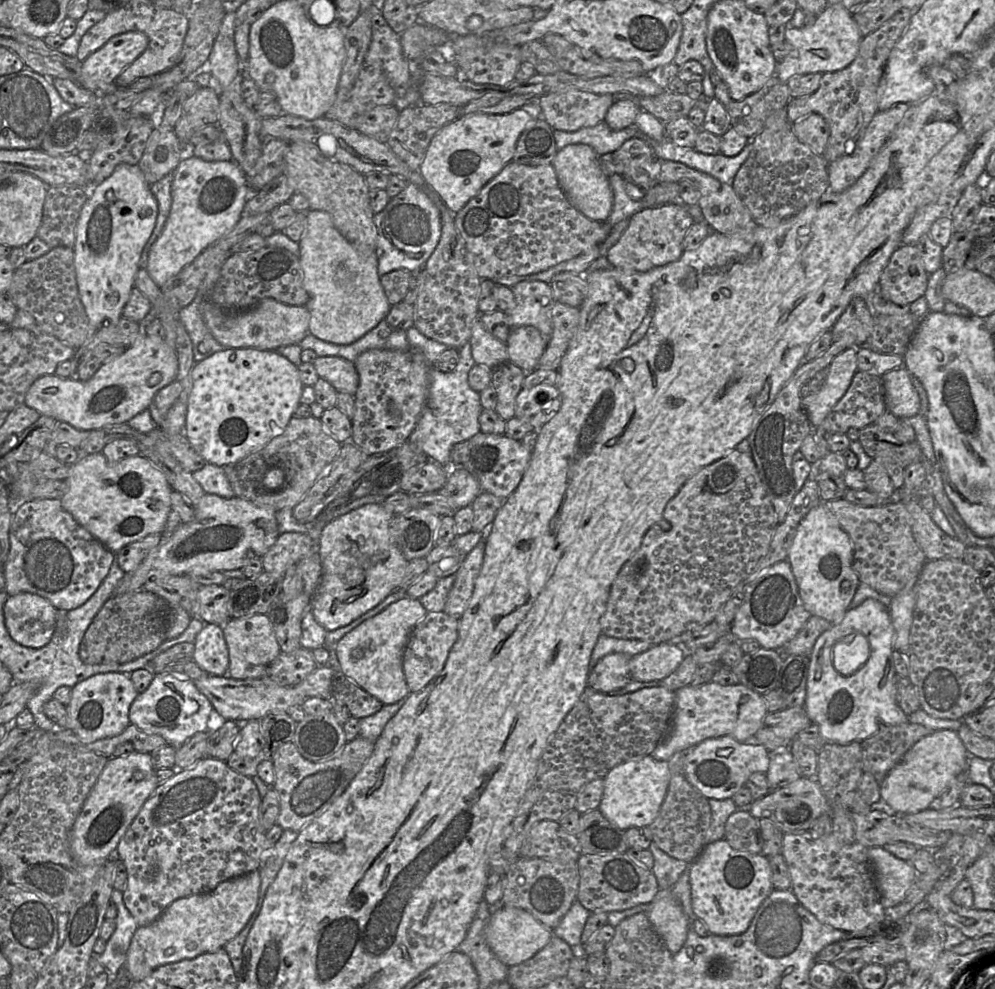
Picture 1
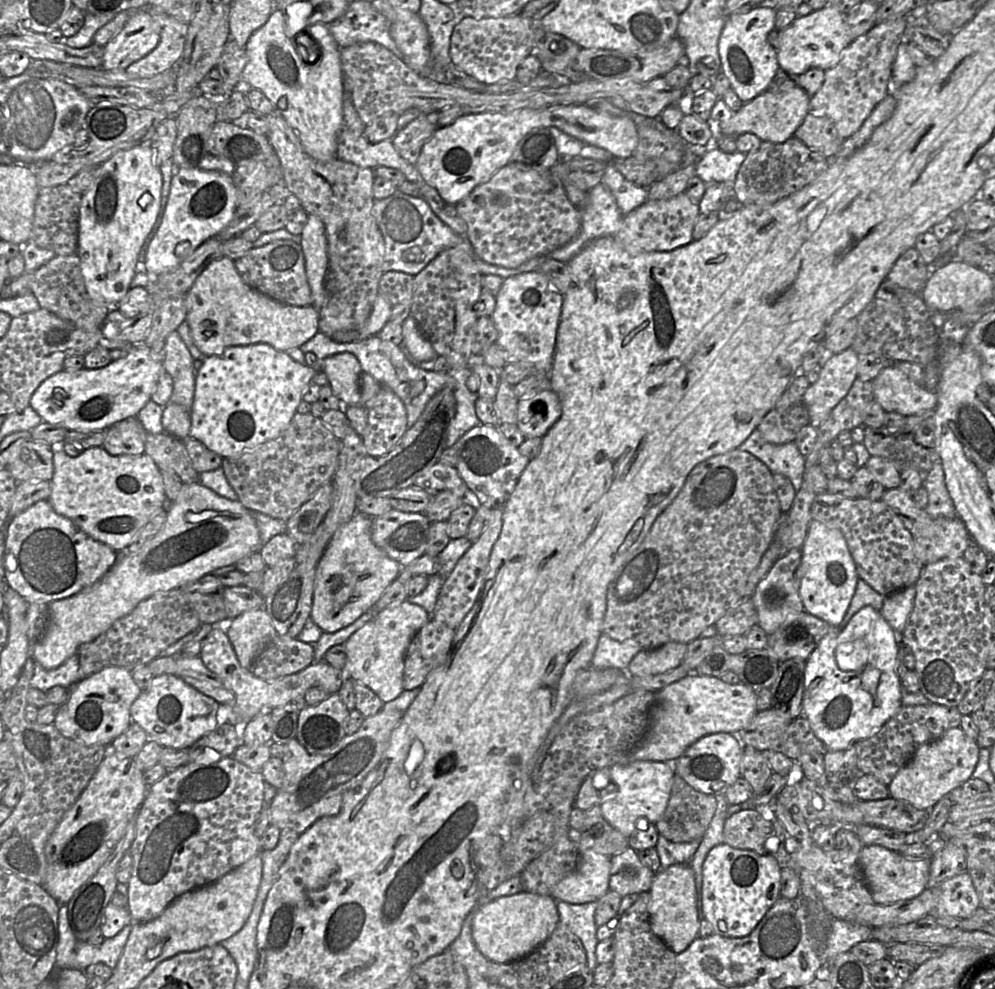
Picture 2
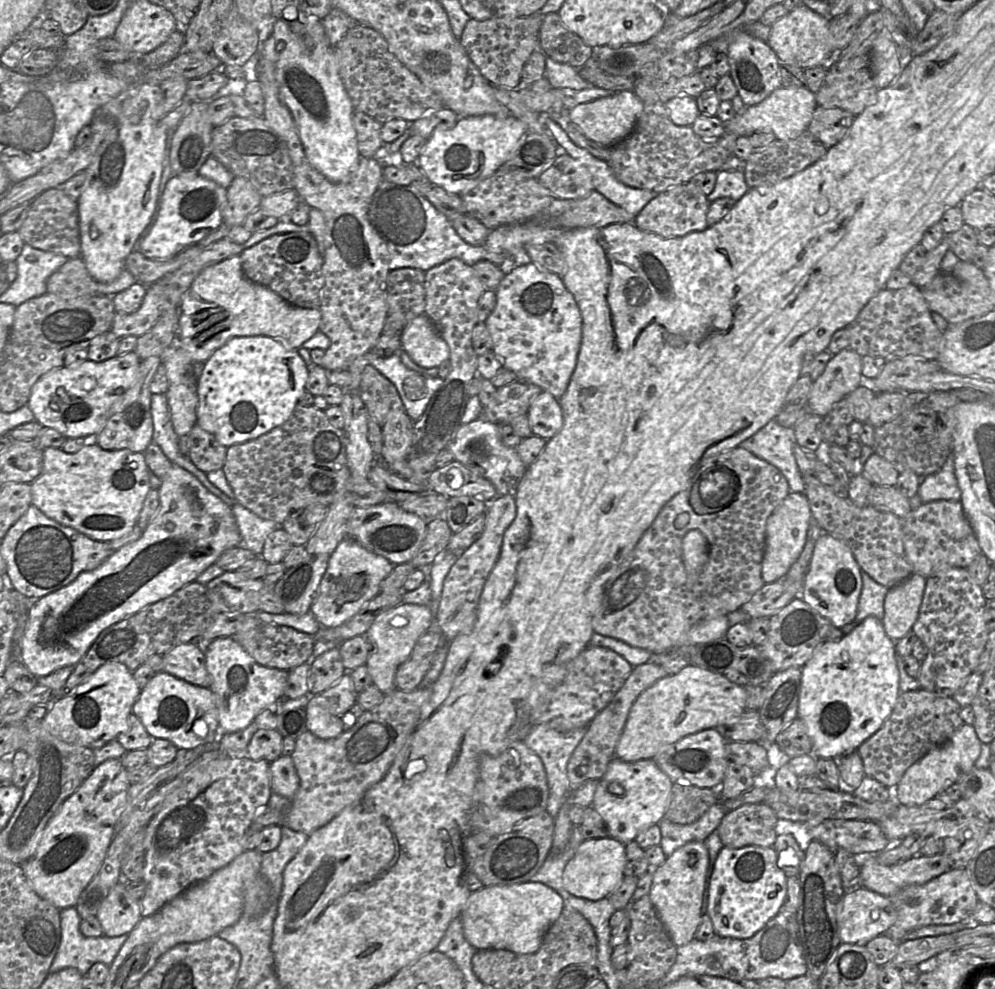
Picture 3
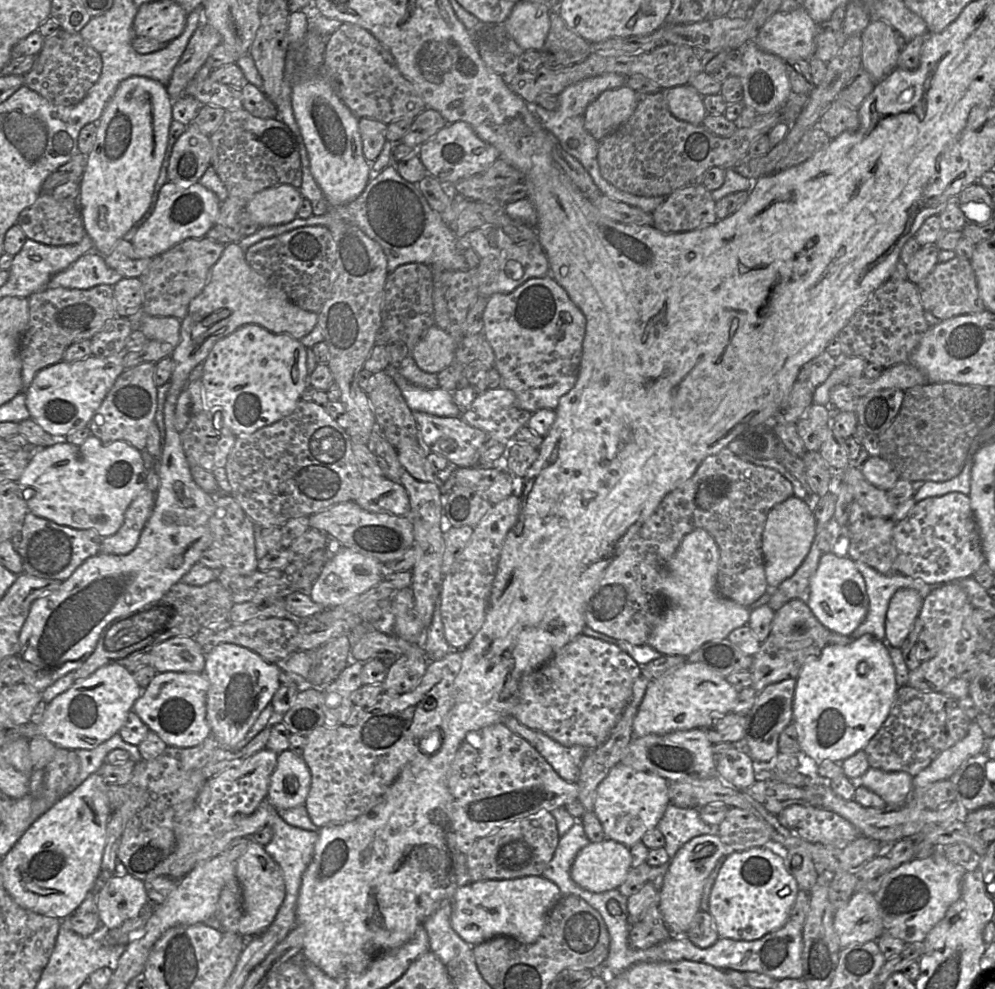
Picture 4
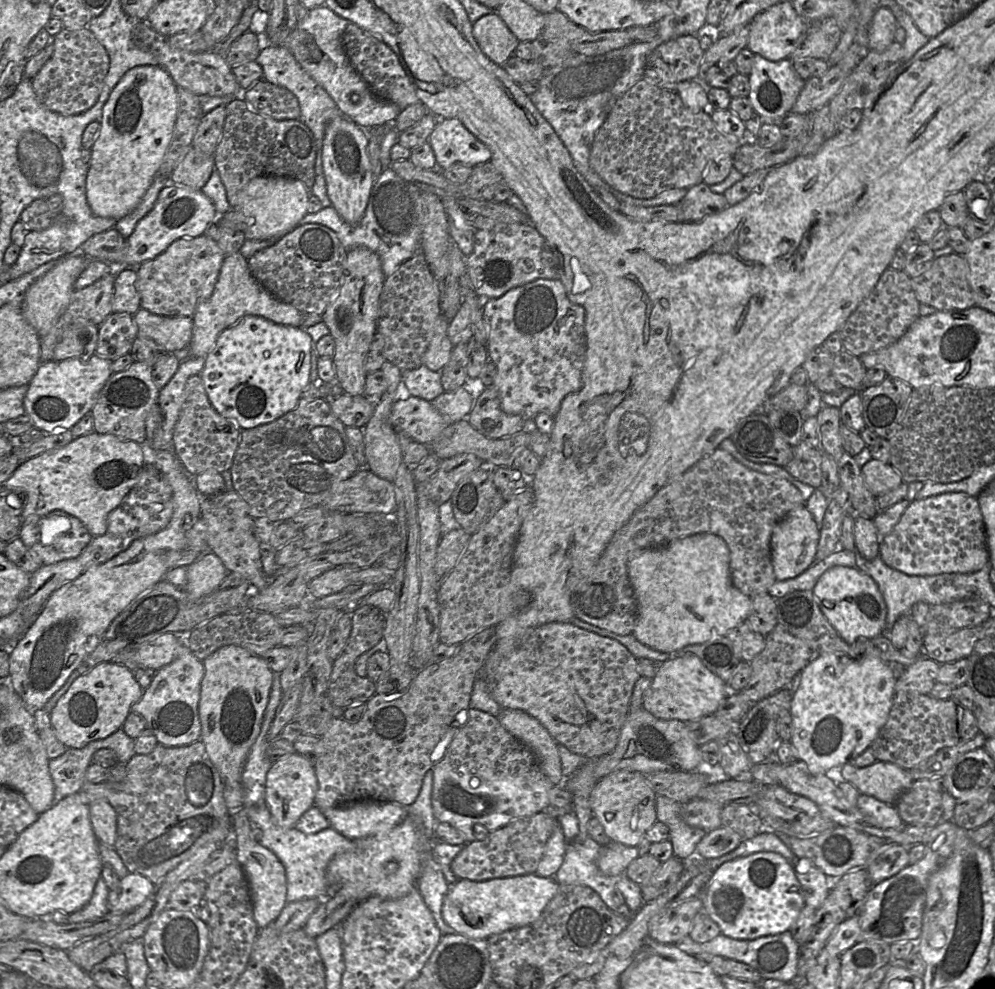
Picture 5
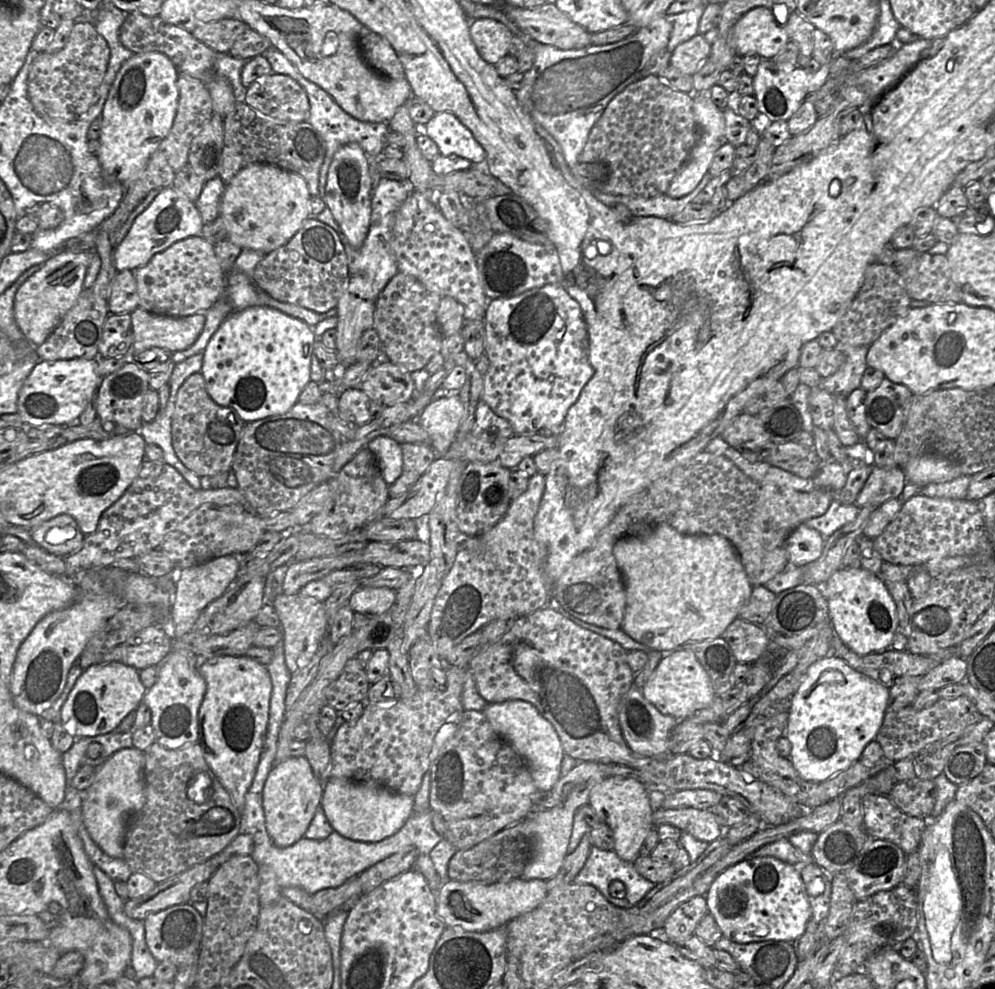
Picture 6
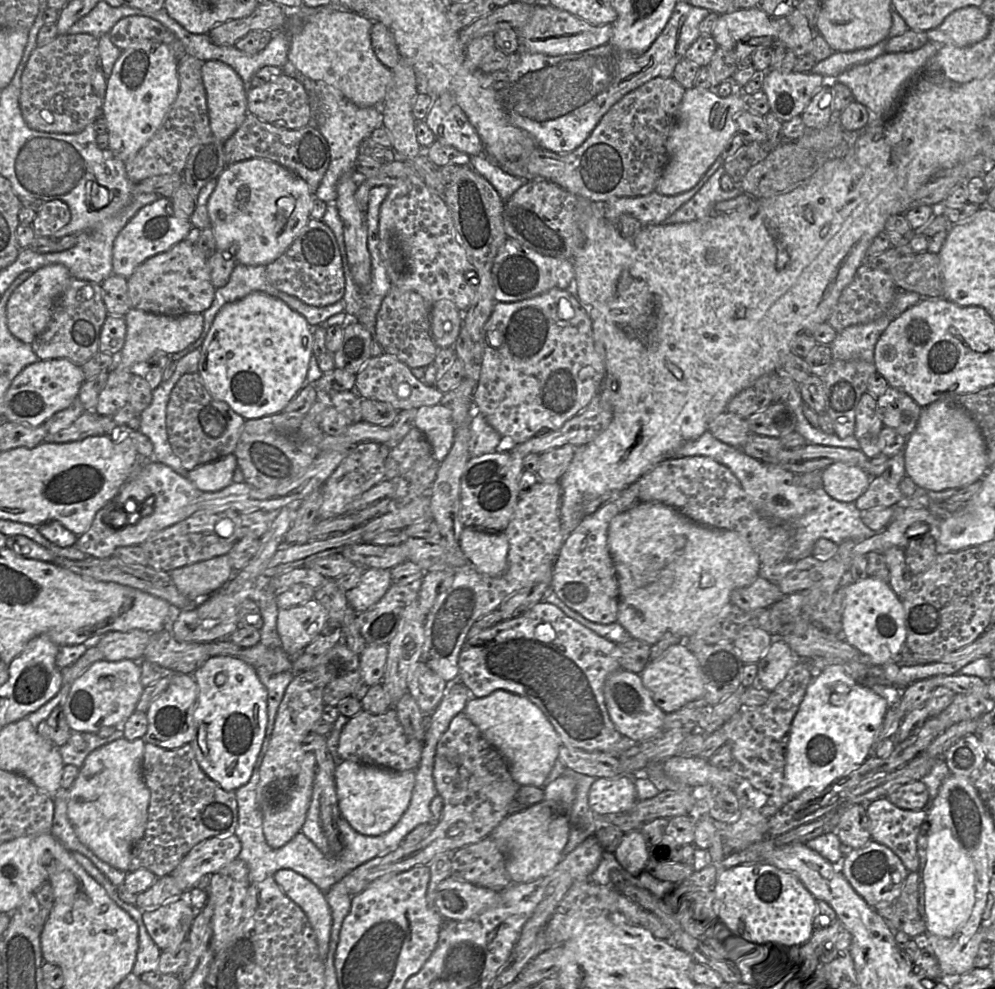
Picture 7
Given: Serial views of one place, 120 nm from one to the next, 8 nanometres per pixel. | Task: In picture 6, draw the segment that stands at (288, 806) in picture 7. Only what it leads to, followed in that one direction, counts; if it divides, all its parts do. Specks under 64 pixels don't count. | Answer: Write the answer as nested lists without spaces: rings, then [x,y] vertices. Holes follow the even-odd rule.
[[[305,756],[289,757],[270,770],[263,788],[263,809],[267,832],[277,847],[287,847],[304,837],[320,807],[323,784],[316,778]]]

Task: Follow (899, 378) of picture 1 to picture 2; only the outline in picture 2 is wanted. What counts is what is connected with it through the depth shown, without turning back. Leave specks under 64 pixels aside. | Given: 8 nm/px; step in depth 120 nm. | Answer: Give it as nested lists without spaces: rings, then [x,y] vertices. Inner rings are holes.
[[[896,366],[885,368],[873,380],[874,399],[888,412],[912,416],[934,410],[937,394],[912,381]]]

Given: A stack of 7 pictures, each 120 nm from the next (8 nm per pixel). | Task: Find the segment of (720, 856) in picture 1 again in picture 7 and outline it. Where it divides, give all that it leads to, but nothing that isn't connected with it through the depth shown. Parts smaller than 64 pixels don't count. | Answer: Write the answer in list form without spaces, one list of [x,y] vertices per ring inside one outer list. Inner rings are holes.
[[[766,863],[740,864],[721,870],[715,884],[720,920],[730,938],[748,944],[797,947],[814,931],[817,900],[792,873]]]

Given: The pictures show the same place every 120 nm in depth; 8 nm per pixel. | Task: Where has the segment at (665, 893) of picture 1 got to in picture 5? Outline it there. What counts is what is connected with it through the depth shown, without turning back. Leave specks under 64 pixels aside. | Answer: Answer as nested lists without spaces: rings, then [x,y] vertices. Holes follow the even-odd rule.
[[[719,827],[708,832],[697,844],[696,852],[704,859],[719,858],[742,842],[741,836],[730,828]]]

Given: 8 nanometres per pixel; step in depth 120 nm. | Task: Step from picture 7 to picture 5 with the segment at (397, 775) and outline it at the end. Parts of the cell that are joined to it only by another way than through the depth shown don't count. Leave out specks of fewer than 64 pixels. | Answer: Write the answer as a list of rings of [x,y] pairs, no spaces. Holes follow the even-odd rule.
[[[360,800],[323,811],[330,826],[350,840],[388,830],[408,816],[408,808],[397,802]]]

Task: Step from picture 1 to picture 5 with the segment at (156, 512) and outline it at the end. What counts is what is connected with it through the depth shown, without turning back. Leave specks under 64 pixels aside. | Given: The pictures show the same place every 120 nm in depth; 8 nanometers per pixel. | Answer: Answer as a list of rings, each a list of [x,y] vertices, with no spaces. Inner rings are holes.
[[[92,431],[87,435],[75,438],[61,448],[50,450],[21,462],[3,485],[26,494],[26,504],[21,513],[22,523],[32,516],[72,516],[79,519],[93,537],[102,536],[107,531],[108,514],[122,503],[125,496],[138,481],[144,466],[141,444],[111,434]]]

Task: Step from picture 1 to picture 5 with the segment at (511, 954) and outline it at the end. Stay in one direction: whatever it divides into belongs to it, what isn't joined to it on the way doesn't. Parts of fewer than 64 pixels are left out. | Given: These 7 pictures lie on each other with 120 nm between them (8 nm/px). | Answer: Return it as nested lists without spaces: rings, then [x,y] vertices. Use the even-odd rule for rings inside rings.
[[[525,874],[485,881],[458,879],[444,899],[442,917],[456,933],[473,939],[488,939],[494,934],[535,922],[554,898],[560,885],[553,877]]]

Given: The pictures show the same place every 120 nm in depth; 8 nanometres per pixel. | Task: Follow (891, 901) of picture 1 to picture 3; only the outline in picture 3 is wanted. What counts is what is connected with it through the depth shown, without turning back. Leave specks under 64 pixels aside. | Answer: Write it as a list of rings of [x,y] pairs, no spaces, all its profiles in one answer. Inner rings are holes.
[[[945,854],[916,855],[893,866],[881,865],[876,855],[865,855],[860,867],[860,885],[864,888],[892,897],[910,885],[923,885],[951,870],[951,859]]]

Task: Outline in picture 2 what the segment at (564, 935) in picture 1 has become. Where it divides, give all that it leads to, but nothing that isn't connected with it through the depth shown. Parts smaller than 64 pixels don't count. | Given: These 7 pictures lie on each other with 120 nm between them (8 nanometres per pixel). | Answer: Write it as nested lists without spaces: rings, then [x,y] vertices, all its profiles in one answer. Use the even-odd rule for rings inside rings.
[[[562,900],[557,901],[559,923],[567,926],[581,940],[586,953],[586,964],[591,971],[594,971],[598,965],[595,956],[599,942],[594,921],[596,908],[597,902],[571,904]]]

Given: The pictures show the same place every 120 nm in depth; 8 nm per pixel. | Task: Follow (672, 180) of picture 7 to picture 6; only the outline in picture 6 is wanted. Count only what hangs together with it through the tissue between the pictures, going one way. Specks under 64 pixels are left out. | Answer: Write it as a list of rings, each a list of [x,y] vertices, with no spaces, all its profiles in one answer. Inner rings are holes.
[[[695,93],[692,95],[693,112],[699,129],[699,137],[691,151],[690,158],[680,173],[670,183],[666,194],[672,198],[680,198],[693,191],[703,176],[708,172],[717,150],[725,142],[724,110],[718,108],[708,93]]]

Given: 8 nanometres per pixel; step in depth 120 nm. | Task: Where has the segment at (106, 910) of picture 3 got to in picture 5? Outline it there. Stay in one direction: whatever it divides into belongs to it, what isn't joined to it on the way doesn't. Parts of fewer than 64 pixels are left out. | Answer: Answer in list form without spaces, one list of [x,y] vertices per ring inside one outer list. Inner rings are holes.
[[[129,873],[120,885],[108,894],[108,909],[113,913],[129,913],[142,905],[153,893],[154,884],[146,877]]]

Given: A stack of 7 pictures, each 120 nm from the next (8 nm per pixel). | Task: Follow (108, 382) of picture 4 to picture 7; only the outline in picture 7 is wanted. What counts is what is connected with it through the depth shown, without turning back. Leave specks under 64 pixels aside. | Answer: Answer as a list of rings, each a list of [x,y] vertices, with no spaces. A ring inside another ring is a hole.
[[[64,358],[39,359],[24,368],[12,381],[5,395],[4,415],[10,422],[41,426],[55,413],[70,406],[85,381],[82,365]]]

